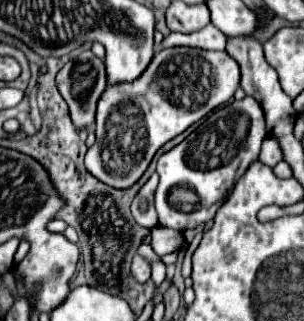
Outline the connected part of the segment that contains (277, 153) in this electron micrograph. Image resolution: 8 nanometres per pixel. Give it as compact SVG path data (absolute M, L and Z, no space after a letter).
M270 134L270 136L266 136L266 140L262 142L260 162L268 164L268 166L276 166L280 160L284 160L284 152L280 150L280 144L276 142L276 138Z

